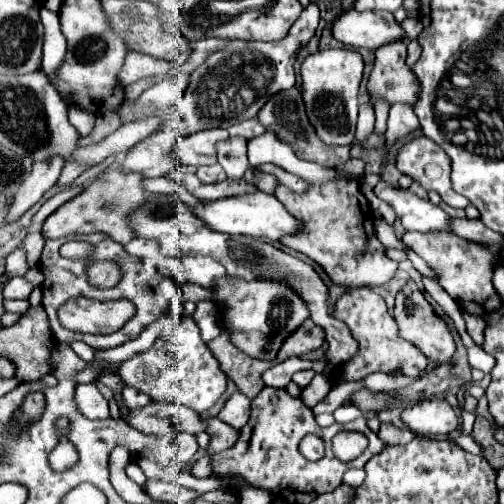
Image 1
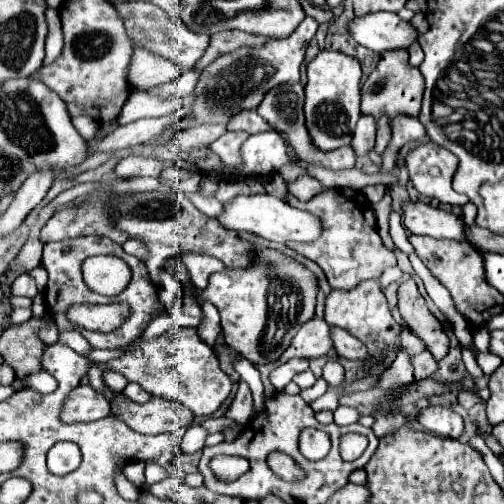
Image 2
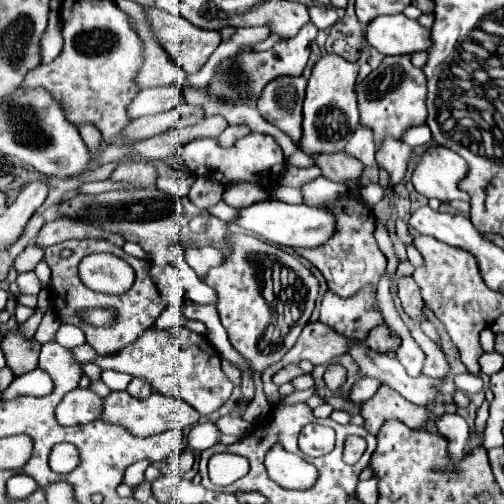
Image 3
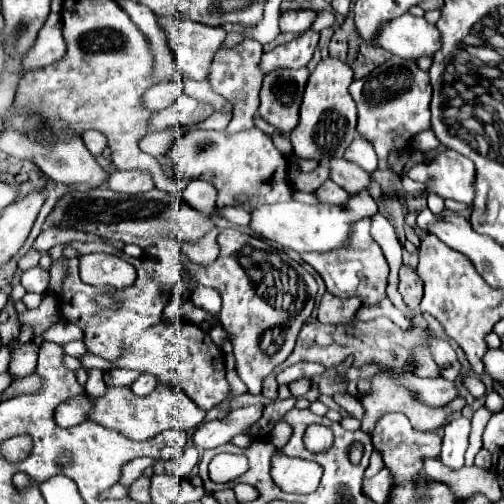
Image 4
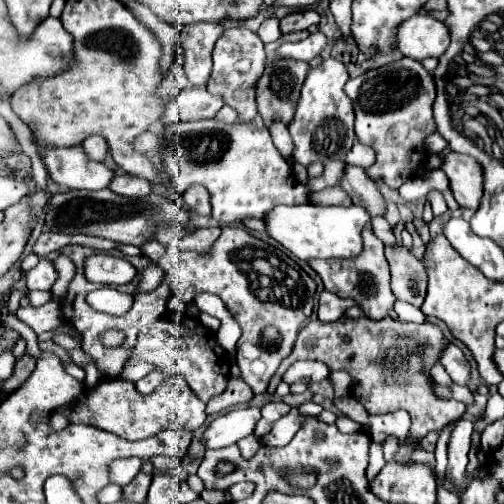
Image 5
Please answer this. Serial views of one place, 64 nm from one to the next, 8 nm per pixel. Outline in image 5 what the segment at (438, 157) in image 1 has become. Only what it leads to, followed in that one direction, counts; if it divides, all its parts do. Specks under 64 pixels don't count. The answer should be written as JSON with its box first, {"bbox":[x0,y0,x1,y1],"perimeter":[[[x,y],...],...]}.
{"bbox":[442,152,482,210],"perimeter":[[[446,152],[442,156],[444,174],[450,180],[450,190],[456,198],[456,202],[462,208],[476,210],[480,204],[480,192],[482,192],[482,176],[480,176],[480,164],[472,156]]]}

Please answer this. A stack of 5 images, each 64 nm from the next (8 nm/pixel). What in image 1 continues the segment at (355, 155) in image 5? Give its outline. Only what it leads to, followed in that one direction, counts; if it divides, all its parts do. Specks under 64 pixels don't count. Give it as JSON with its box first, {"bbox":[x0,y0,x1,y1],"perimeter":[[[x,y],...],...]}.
{"bbox":[356,98,374,142],"perimeter":[[[370,98],[360,102],[358,110],[358,128],[356,128],[356,142],[362,142],[368,138],[368,134],[374,130],[374,108]]]}

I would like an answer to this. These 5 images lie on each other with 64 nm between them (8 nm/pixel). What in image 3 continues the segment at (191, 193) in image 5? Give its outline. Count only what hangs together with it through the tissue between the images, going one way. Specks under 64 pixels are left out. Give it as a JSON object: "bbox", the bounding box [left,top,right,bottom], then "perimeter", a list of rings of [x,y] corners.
{"bbox":[188,178,224,210],"perimeter":[[[198,178],[198,180],[194,182],[194,186],[192,186],[188,198],[190,198],[196,206],[200,206],[200,208],[206,210],[206,208],[210,208],[210,206],[214,206],[214,204],[220,202],[222,190],[224,190],[224,186],[218,184],[216,180]]]}

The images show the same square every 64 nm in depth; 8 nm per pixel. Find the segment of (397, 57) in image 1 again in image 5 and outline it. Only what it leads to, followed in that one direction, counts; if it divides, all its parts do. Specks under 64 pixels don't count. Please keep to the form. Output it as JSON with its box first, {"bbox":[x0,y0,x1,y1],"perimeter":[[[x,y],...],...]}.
{"bbox":[344,58,436,188],"perimeter":[[[400,58],[386,66],[348,80],[344,92],[354,102],[356,138],[376,150],[376,162],[368,168],[372,180],[382,178],[390,188],[400,188],[412,172],[422,168],[424,138],[436,130],[432,118],[432,102],[436,88],[432,74],[412,58]]]}

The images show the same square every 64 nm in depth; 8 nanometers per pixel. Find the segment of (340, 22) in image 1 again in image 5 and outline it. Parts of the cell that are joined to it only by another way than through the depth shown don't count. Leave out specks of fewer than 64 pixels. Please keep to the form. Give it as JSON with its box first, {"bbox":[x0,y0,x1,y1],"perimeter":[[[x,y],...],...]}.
{"bbox":[394,14,448,60],"perimeter":[[[414,14],[412,18],[404,20],[404,22],[396,28],[394,48],[396,48],[402,56],[408,56],[408,58],[414,58],[414,60],[424,60],[424,58],[428,58],[428,56],[438,58],[438,56],[444,54],[444,50],[448,48],[448,28],[444,28],[442,22],[430,18],[428,14]]]}

